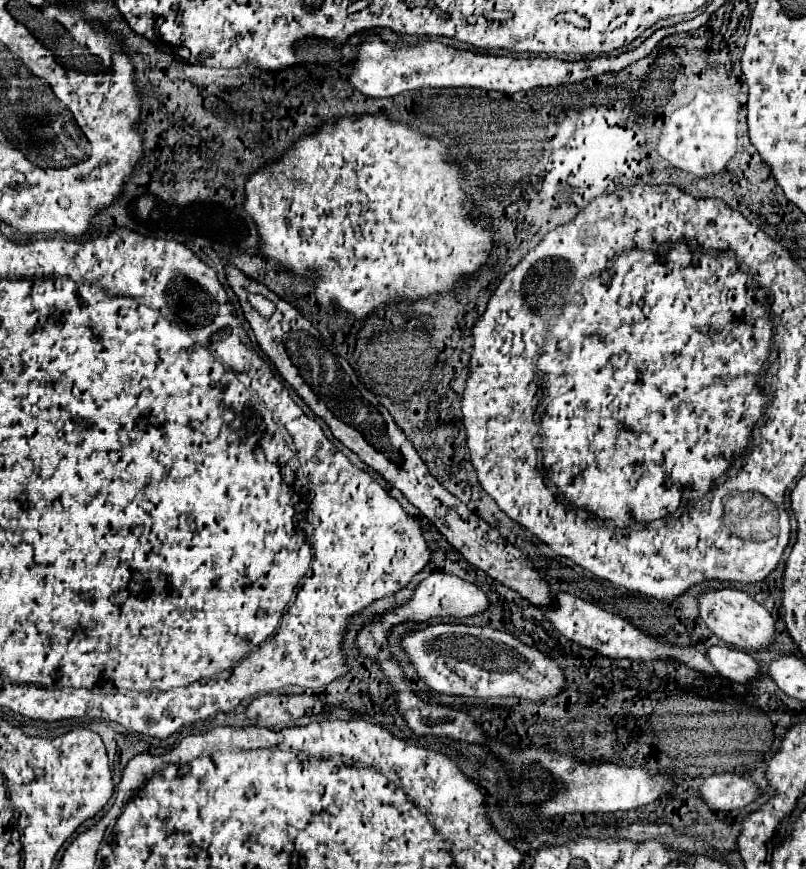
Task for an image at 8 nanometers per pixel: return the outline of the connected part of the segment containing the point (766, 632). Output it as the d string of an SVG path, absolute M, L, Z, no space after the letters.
M708 588L698 596L698 612L700 612L702 622L708 626L708 630L714 636L718 636L726 644L738 646L746 652L756 650L756 648L766 648L774 640L774 620L770 616L770 612L742 590Z

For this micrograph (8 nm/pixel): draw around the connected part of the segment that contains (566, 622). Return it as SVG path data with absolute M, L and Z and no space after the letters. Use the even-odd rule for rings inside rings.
M558 592L554 594L554 604L552 606L542 606L542 612L546 614L546 618L554 624L556 630L560 630L568 640L578 642L586 648L596 650L598 654L610 656L610 658L632 658L632 660L656 660L656 658L674 658L698 672L704 672L708 676L714 676L716 670L714 666L706 660L704 652L700 650L692 650L692 648L678 648L678 646L670 646L664 642L656 642L654 638L646 636L644 632L640 632L638 628L634 628L630 622L626 622L624 618L610 614L602 608L598 608L596 604L590 604L578 596L566 594L566 592Z

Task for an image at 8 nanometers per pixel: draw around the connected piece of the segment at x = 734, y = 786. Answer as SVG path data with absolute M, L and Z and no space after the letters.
M716 774L704 780L698 796L714 810L736 810L748 806L758 796L758 790L754 782L736 774Z

